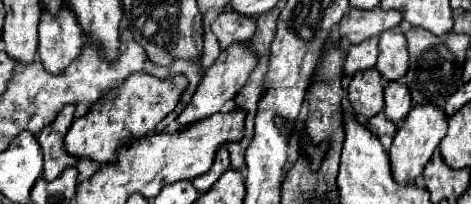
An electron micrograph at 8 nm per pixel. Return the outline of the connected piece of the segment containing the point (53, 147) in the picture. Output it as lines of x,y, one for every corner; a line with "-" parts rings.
75,105
63,107
63,111
57,115
57,119
47,125
39,135
37,141
41,145
43,157
45,157
45,169
43,169
43,179
53,181
55,177
61,175
65,167
77,165
77,157
69,155
63,147
63,139
67,135
67,117
75,117

